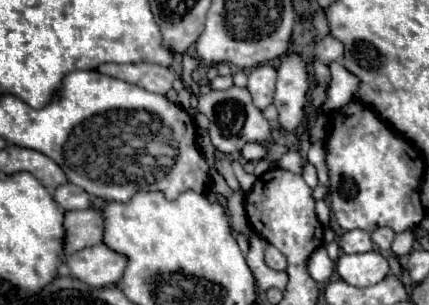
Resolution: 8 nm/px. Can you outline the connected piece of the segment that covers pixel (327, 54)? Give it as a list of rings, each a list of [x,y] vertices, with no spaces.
[[[326,36],[322,42],[316,44],[316,56],[318,56],[324,64],[328,64],[328,62],[332,62],[332,60],[340,62],[340,60],[342,60],[342,44],[340,44],[338,40],[334,40],[332,36]]]

